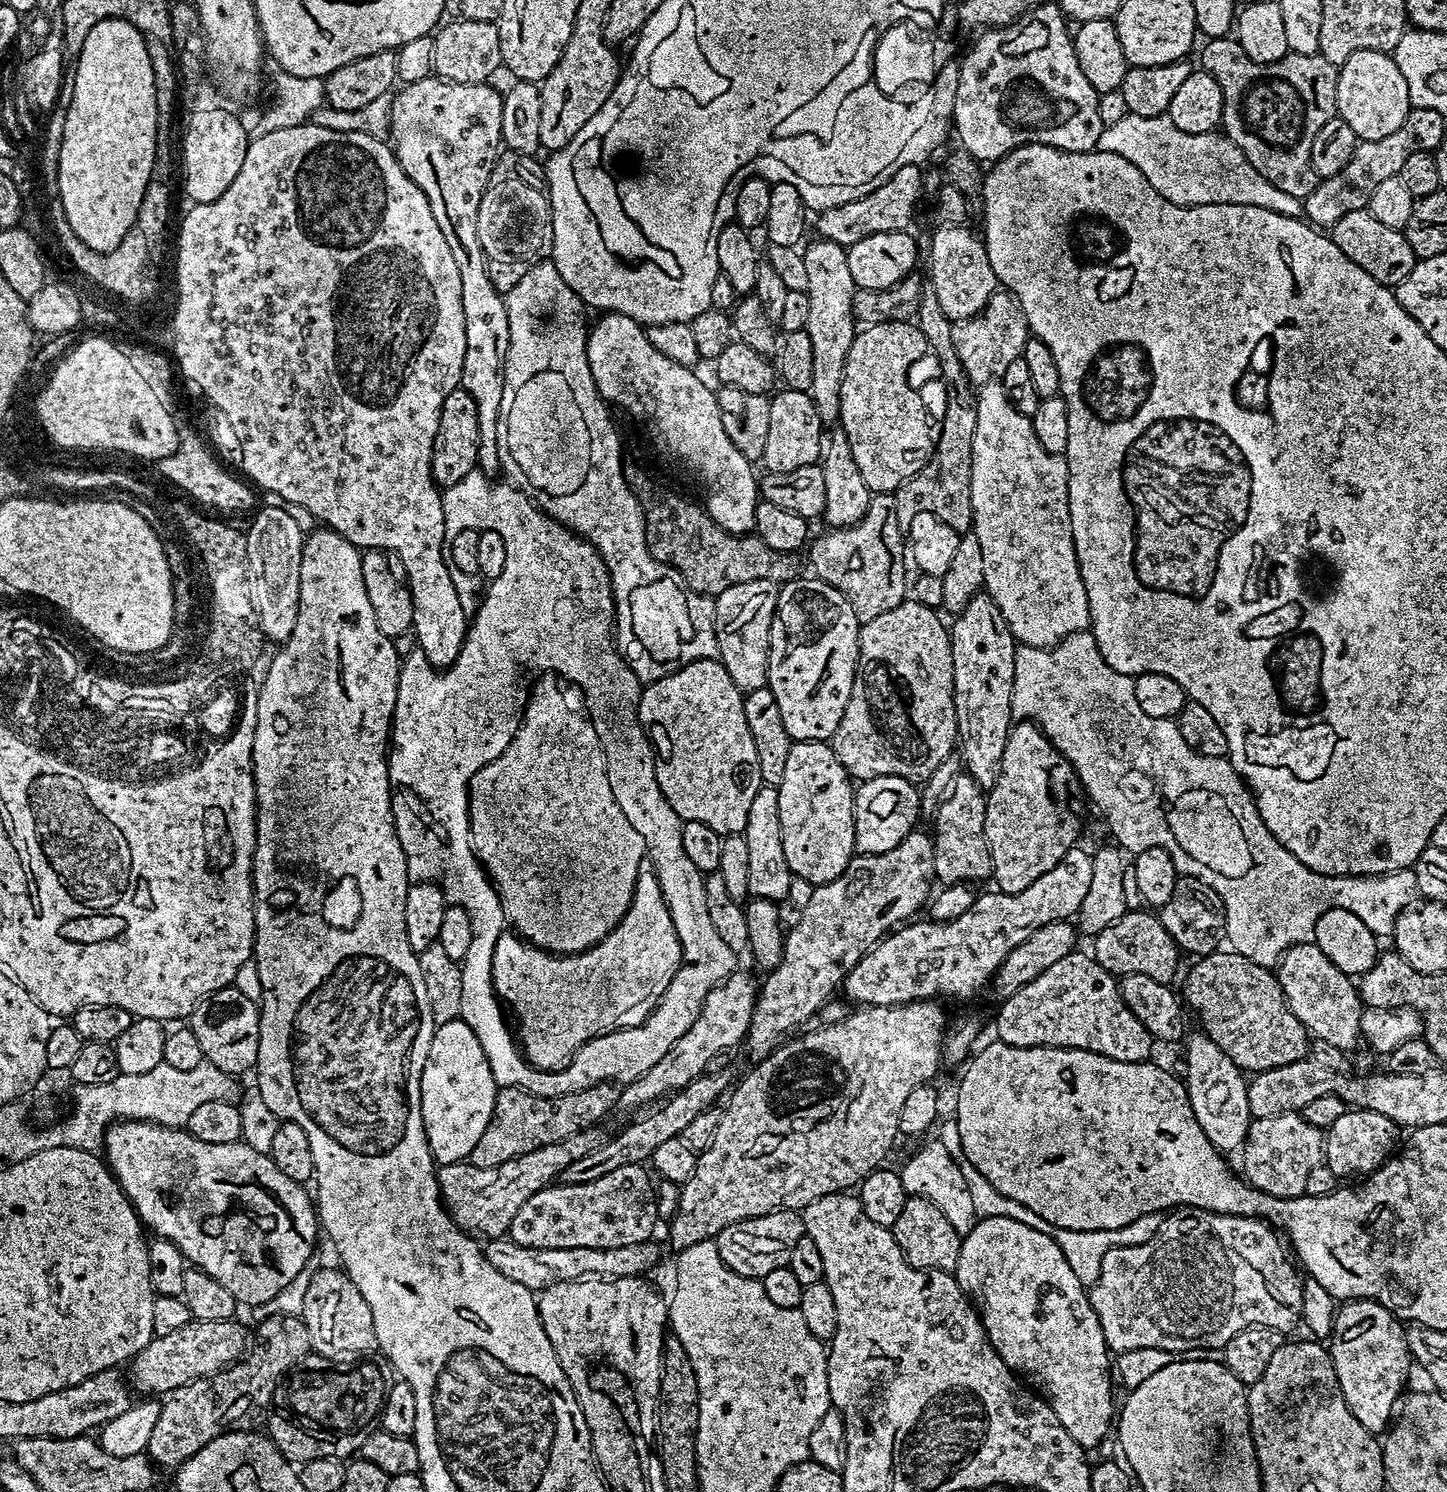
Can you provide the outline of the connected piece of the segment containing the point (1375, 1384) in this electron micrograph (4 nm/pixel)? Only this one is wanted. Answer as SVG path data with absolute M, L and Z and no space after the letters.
M1349 1300L1341 1303L1336 1309L1330 1337L1334 1374L1338 1378L1342 1398L1346 1398L1346 1406L1350 1406L1350 1414L1354 1414L1354 1418L1358 1418L1358 1422L1362 1422L1362 1426L1366 1426L1366 1430L1373 1434L1383 1433L1389 1427L1394 1416L1394 1409L1401 1399L1400 1391L1408 1380L1408 1367L1413 1367L1414 1364L1412 1357L1408 1354L1404 1330L1405 1325L1397 1320L1393 1312L1386 1310L1386 1306L1373 1300Z

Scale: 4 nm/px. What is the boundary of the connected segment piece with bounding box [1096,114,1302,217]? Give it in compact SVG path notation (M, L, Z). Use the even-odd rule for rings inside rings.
M1129 114L1122 122L1114 122L1114 126L1104 126L1096 148L1134 162L1134 166L1146 174L1146 182L1175 204L1262 206L1262 210L1295 217L1302 212L1302 201L1294 198L1294 194L1286 194L1286 190L1278 190L1270 178L1262 178L1262 174L1246 162L1246 154L1219 131L1186 134L1164 116L1142 118Z

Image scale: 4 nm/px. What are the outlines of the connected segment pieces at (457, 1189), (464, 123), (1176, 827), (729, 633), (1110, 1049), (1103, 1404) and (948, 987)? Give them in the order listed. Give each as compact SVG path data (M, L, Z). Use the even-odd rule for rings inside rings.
M593 1126L578 1134L570 1134L570 1138L559 1140L550 1146L538 1146L538 1150L530 1150L530 1154L522 1154L518 1158L510 1158L496 1168L483 1168L467 1162L439 1165L436 1177L444 1207L448 1209L452 1221L469 1236L475 1236L484 1242L508 1236L514 1214L518 1214L526 1198L549 1187L559 1178L562 1170L570 1166L570 1162L578 1162L578 1158L598 1150L598 1146L602 1146L606 1139L606 1132L602 1129L603 1127Z
M433 74L413 84L403 85L392 97L390 136L396 139L394 151L396 161L404 173L416 183L418 190L426 194L434 219L450 245L450 254L458 262L458 278L462 278L462 314L466 314L466 358L462 358L460 387L474 398L478 410L478 458L476 466L485 476L495 477L502 460L502 429L500 411L502 410L502 390L504 389L504 363L510 346L510 324L504 305L504 296L490 282L482 246L478 242L478 202L486 190L496 157L502 151L502 102L503 95L492 89L491 83L463 84L441 80Z
M1085 630L1070 634L1053 648L1031 648L1025 644L1017 647L1014 654L1012 719L1016 722L1036 724L1044 731L1049 742L1072 763L1075 779L1088 791L1089 798L1096 803L1097 810L1104 815L1113 838L1117 840L1113 841L1125 853L1135 854L1147 848L1164 848L1174 858L1174 866L1180 876L1198 878L1206 882L1206 886L1210 886L1214 894L1218 894L1226 914L1226 940L1231 951L1242 954L1242 958L1250 958L1250 962L1258 966L1275 969L1280 962L1280 956L1290 946L1309 943L1315 937L1318 918L1322 918L1322 914L1327 912L1339 910L1344 914L1355 914L1361 922L1366 922L1366 930L1370 930L1377 938L1383 938L1383 936L1391 937L1395 933L1398 918L1407 908L1417 903L1420 891L1415 867L1394 870L1381 876L1327 876L1310 870L1310 866L1298 862L1298 858L1294 858L1294 854L1290 854L1290 850L1286 850L1286 846L1282 846L1282 842L1278 842L1278 838L1270 834L1270 830L1266 830L1266 822L1262 822L1260 811L1256 809L1256 801L1244 779L1234 770L1232 761L1223 756L1203 756L1190 746L1186 746L1186 738L1182 738L1175 719L1150 718L1150 714L1142 714L1142 706L1138 706L1138 697L1134 694L1133 677L1122 674L1117 668L1112 668L1106 663L1091 631Z
M769 580L738 582L714 598L714 623L720 651L718 659L726 666L726 674L734 678L734 686L738 686L745 694L768 687L770 626L776 613L780 590L781 585Z
M1077 950L1066 954L1049 966L1043 974L1038 974L1034 982L1022 986L1018 994L999 1005L1000 1013L996 1016L995 1039L1002 1044L1019 1048L1077 1048L1094 1054L1102 1054L1106 1058L1114 1058L1118 1062L1145 1063L1154 1047L1152 1035L1130 1014L1130 1006L1122 1002L1120 985L1117 977L1112 976L1087 951Z
M995 1216L985 1220L977 1219L974 1230L970 1230L970 1234L966 1234L961 1239L958 1266L954 1275L958 1286L967 1294L976 1311L979 1312L980 1319L984 1322L988 1340L994 1346L996 1353L1002 1358L1002 1362L1006 1362L1006 1366L1021 1377L1027 1378L1029 1376L1033 1380L1031 1383L1039 1389L1044 1399L1048 1401L1048 1405L1052 1407L1054 1414L1058 1414L1058 1422L1062 1422L1062 1426L1066 1426L1066 1434L1070 1434L1070 1438L1074 1438L1074 1442L1078 1442L1080 1447L1085 1450L1098 1447L1107 1438L1108 1431L1111 1428L1113 1431L1114 1428L1114 1408L1112 1412L1114 1376L1110 1371L1110 1353L1106 1346L1106 1338L1102 1338L1102 1326L1098 1326L1098 1314L1094 1314L1092 1304L1088 1300L1086 1286L1082 1282L1078 1282L1074 1270L1070 1270L1070 1262L1066 1262L1066 1256L1062 1254L1058 1242L1054 1242L1054 1238L1048 1232L1034 1230L1034 1226L1026 1226L1026 1222L1014 1218Z
M1071 848L1054 870L1046 870L1038 882L1030 882L1018 894L991 890L985 896L977 895L974 906L966 914L958 914L958 918L945 924L924 918L921 924L908 922L897 927L848 971L842 985L843 995L849 1001L857 1000L855 1003L860 1006L890 1006L909 1004L911 1000L944 998L940 996L960 1000L978 991L983 984L985 987L1006 954L1028 940L1034 930L1079 913L1094 870L1092 852L1083 852L1082 848Z

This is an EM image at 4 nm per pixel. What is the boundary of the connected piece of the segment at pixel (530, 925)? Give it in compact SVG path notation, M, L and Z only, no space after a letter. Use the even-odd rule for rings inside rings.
M540 674L535 677L536 685L531 685L530 695L524 705L524 718L520 729L510 738L510 746L502 750L494 762L486 762L474 778L468 783L468 821L472 827L472 849L476 857L490 873L490 879L500 893L500 901L504 907L504 919L510 925L511 931L523 940L533 944L535 948L544 948L553 954L569 952L585 952L592 948L606 934L610 934L618 926L618 922L626 914L636 889L636 879L640 873L640 864L646 859L642 834L630 826L626 814L622 814L622 806L614 802L614 790L610 790L610 778L606 770L606 754L602 750L602 742L598 730L594 730L592 719L588 717L584 694L575 684L556 674ZM576 820L576 828L568 828ZM528 844L528 872L500 872L504 868L504 860L520 860L524 856L524 847Z

